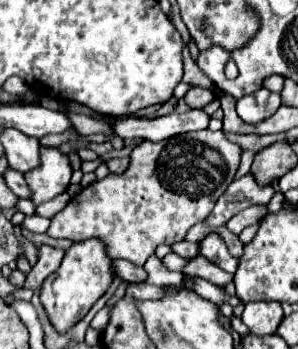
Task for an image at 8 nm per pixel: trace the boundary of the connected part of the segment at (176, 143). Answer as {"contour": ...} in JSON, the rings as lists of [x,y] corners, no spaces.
{"contour":[[[221,130],[189,132],[161,142],[145,140],[133,148],[131,162],[123,174],[109,174],[73,196],[71,202],[51,218],[47,234],[53,238],[69,238],[73,242],[97,238],[105,244],[109,258],[125,258],[137,266],[143,266],[159,244],[173,244],[183,240],[191,226],[203,222],[209,216],[217,198],[233,182],[233,176],[239,168],[239,154],[241,148],[229,142]]]}

